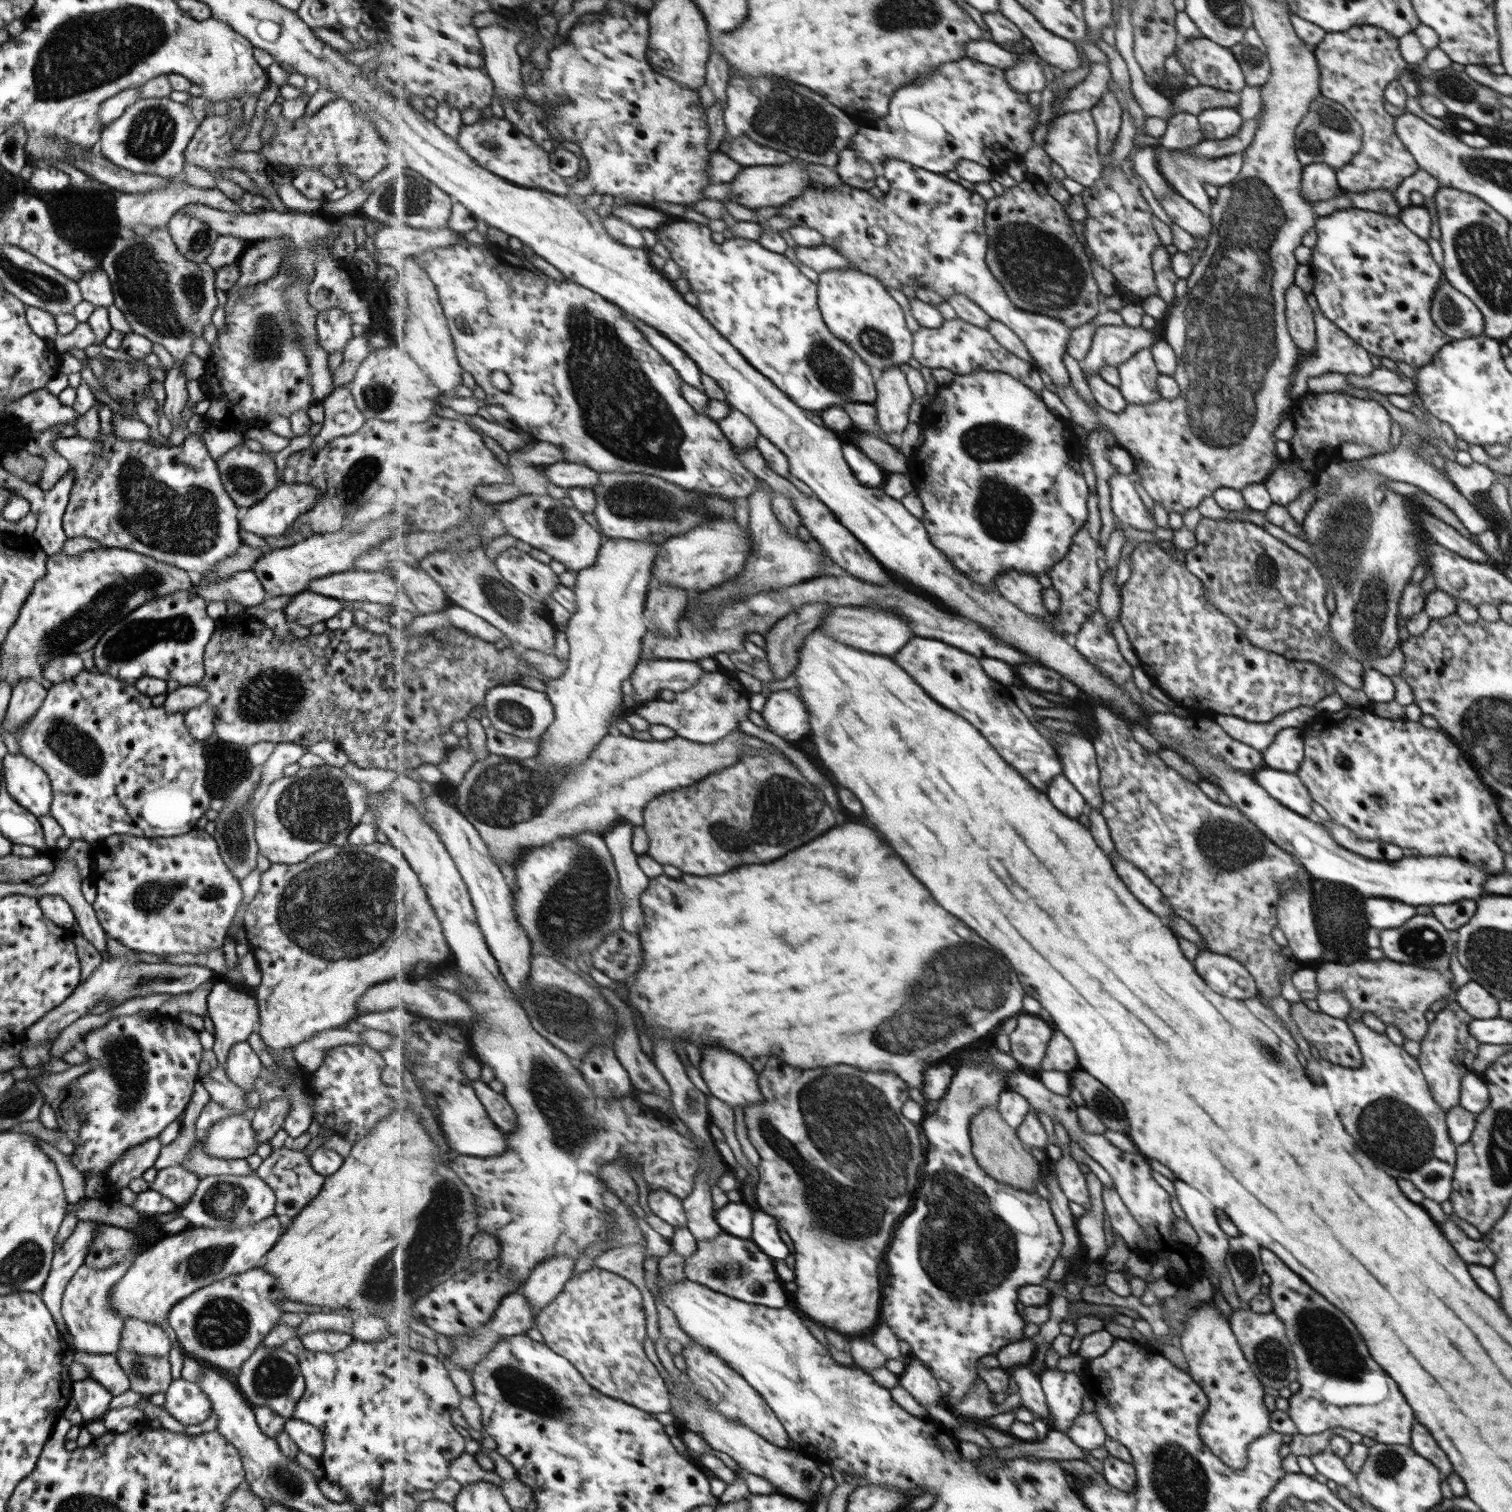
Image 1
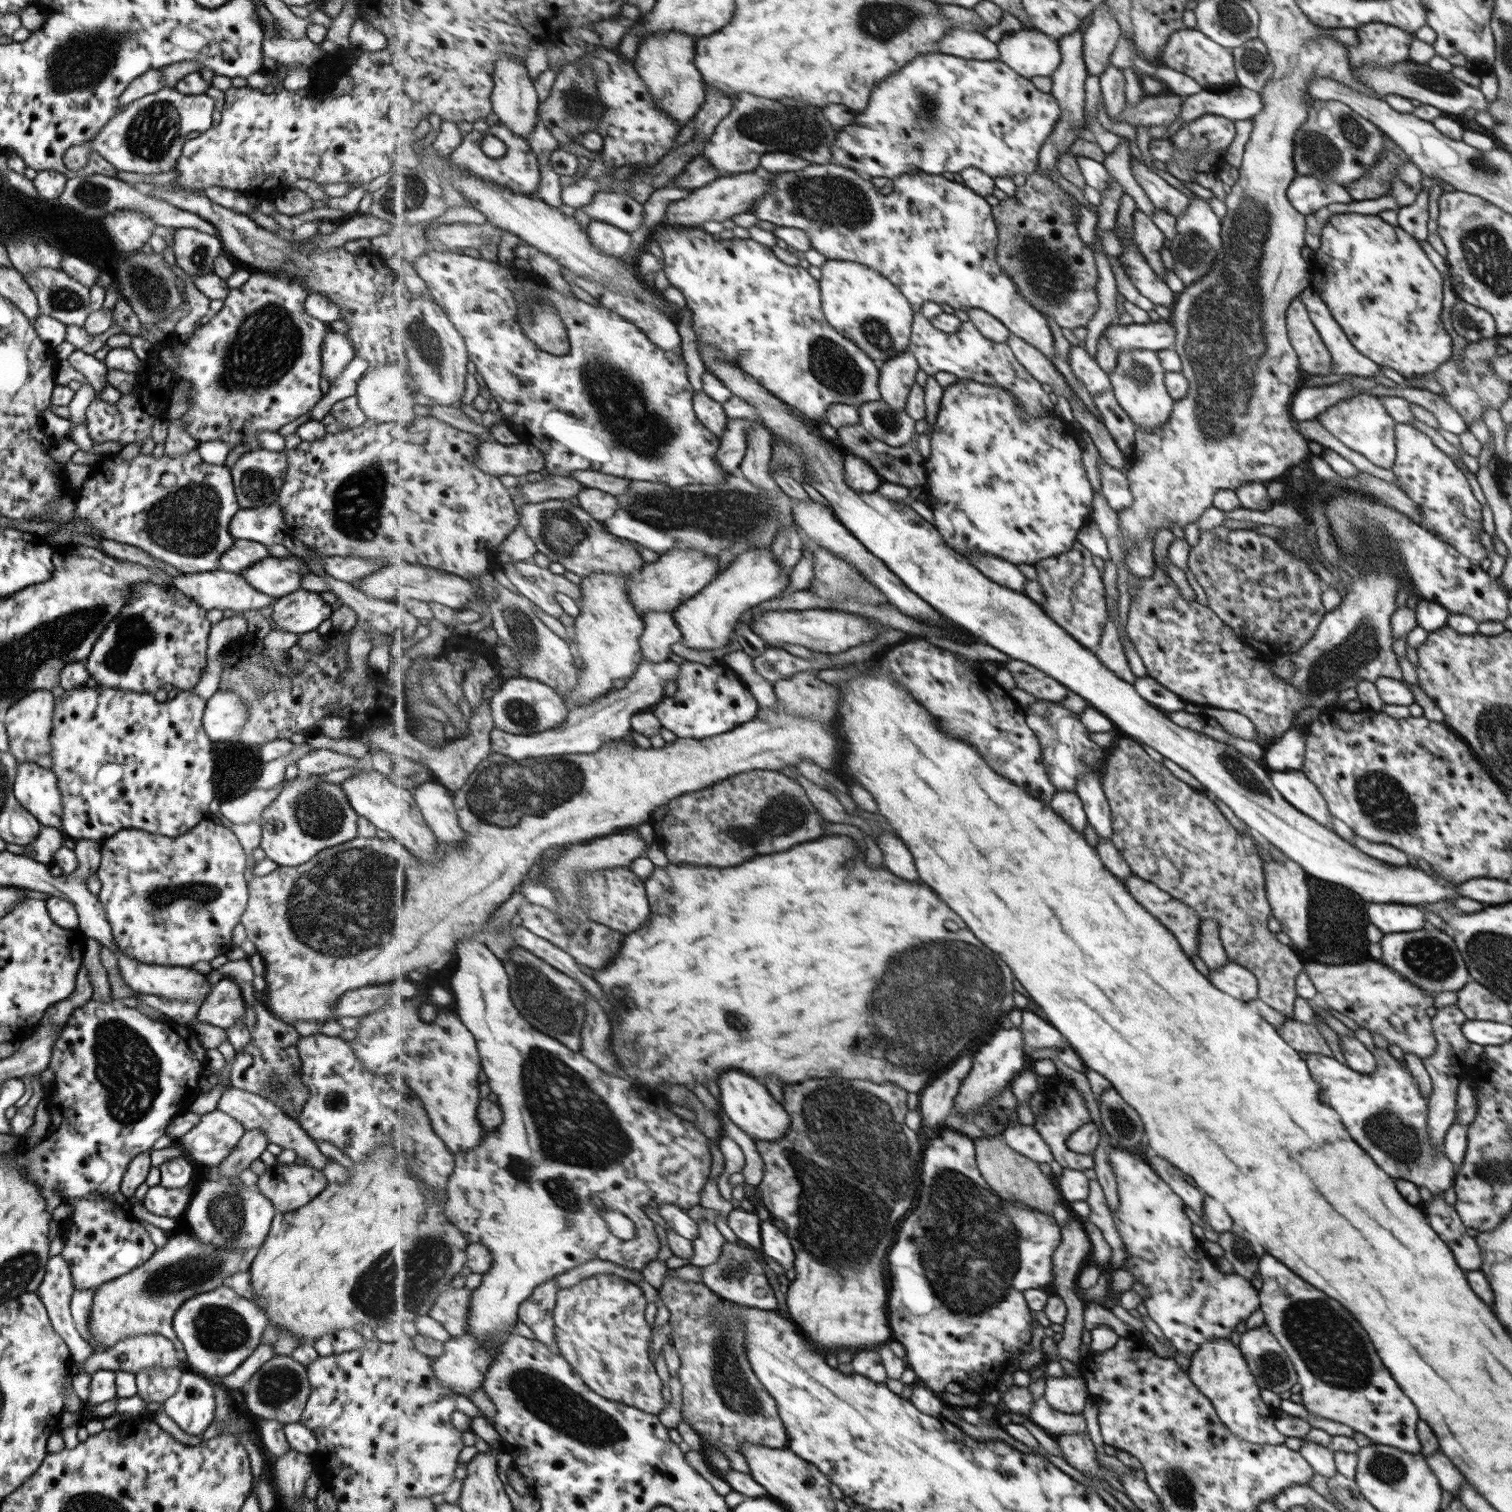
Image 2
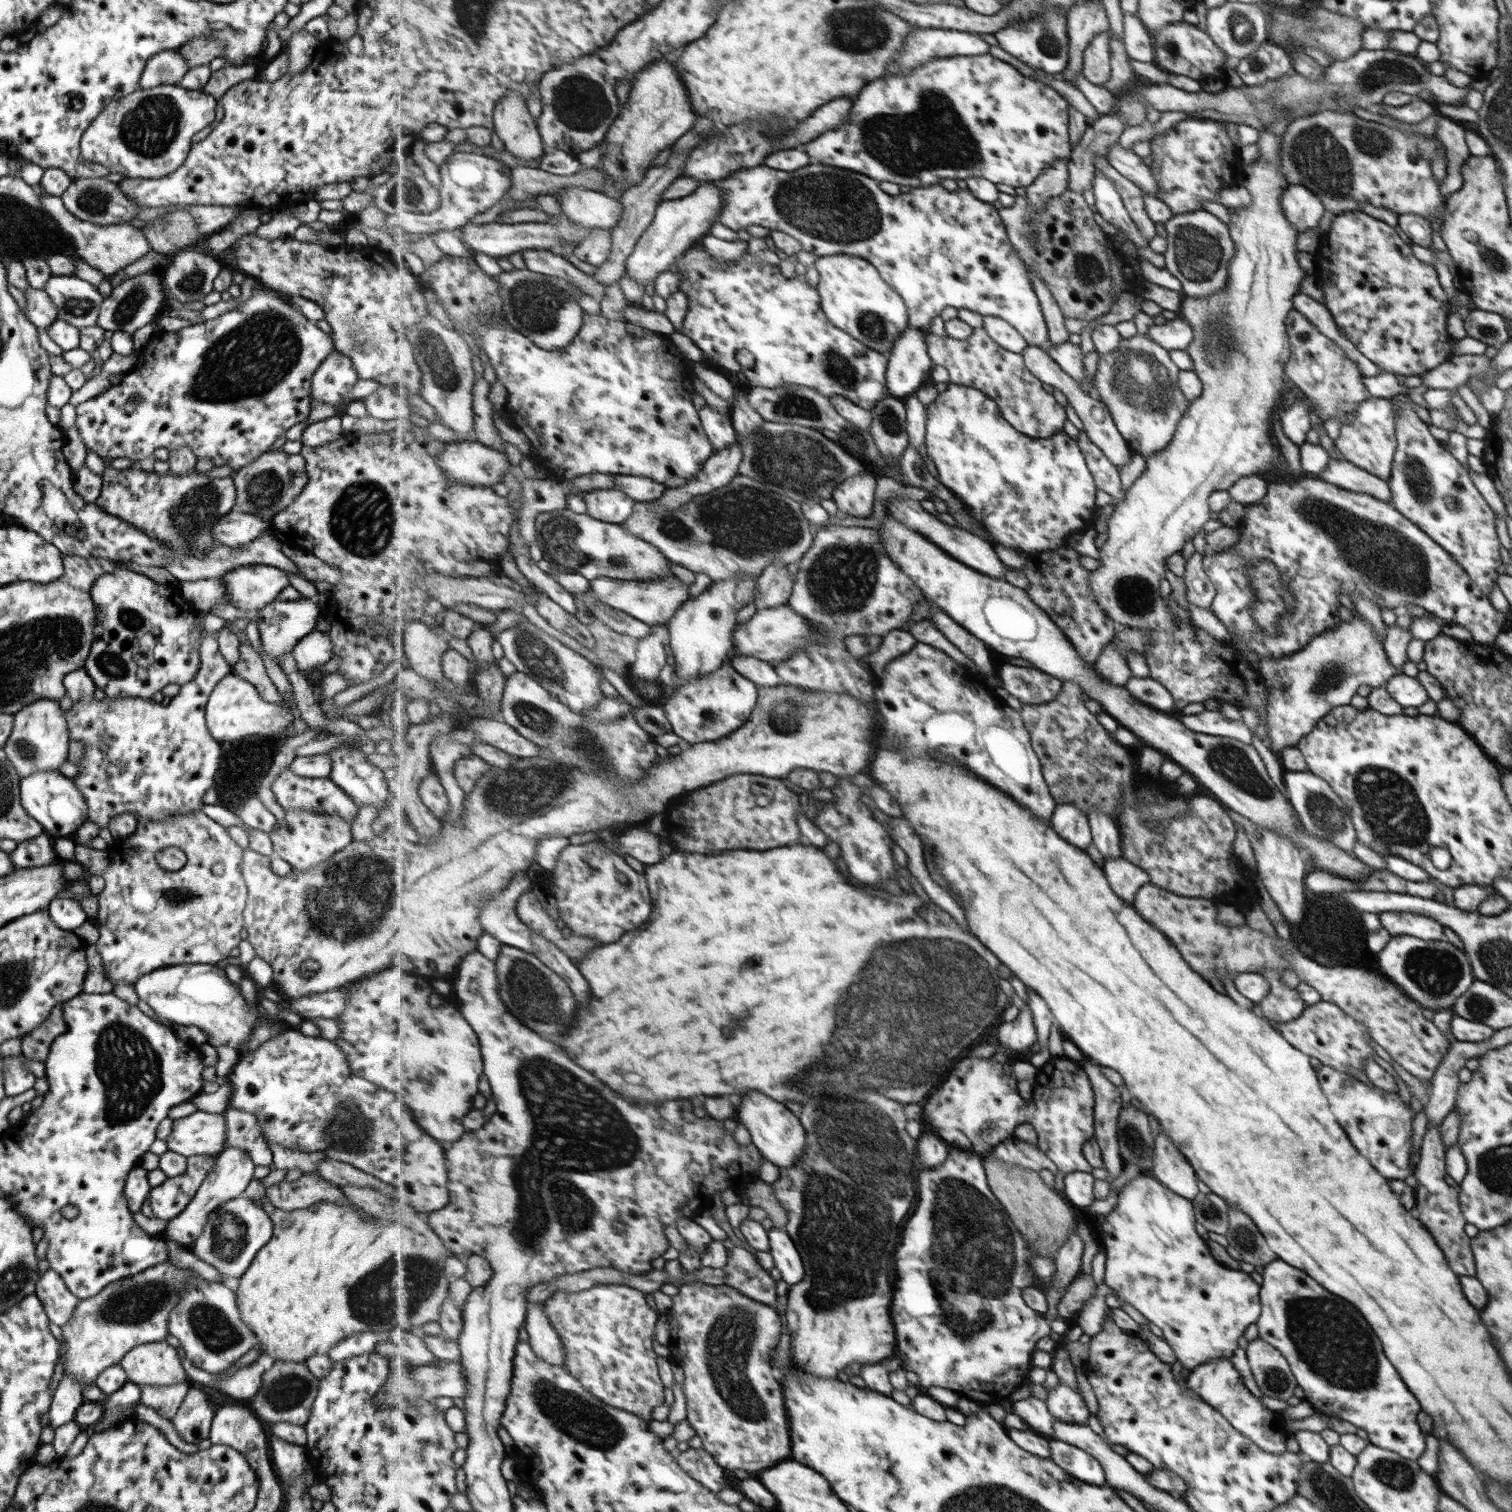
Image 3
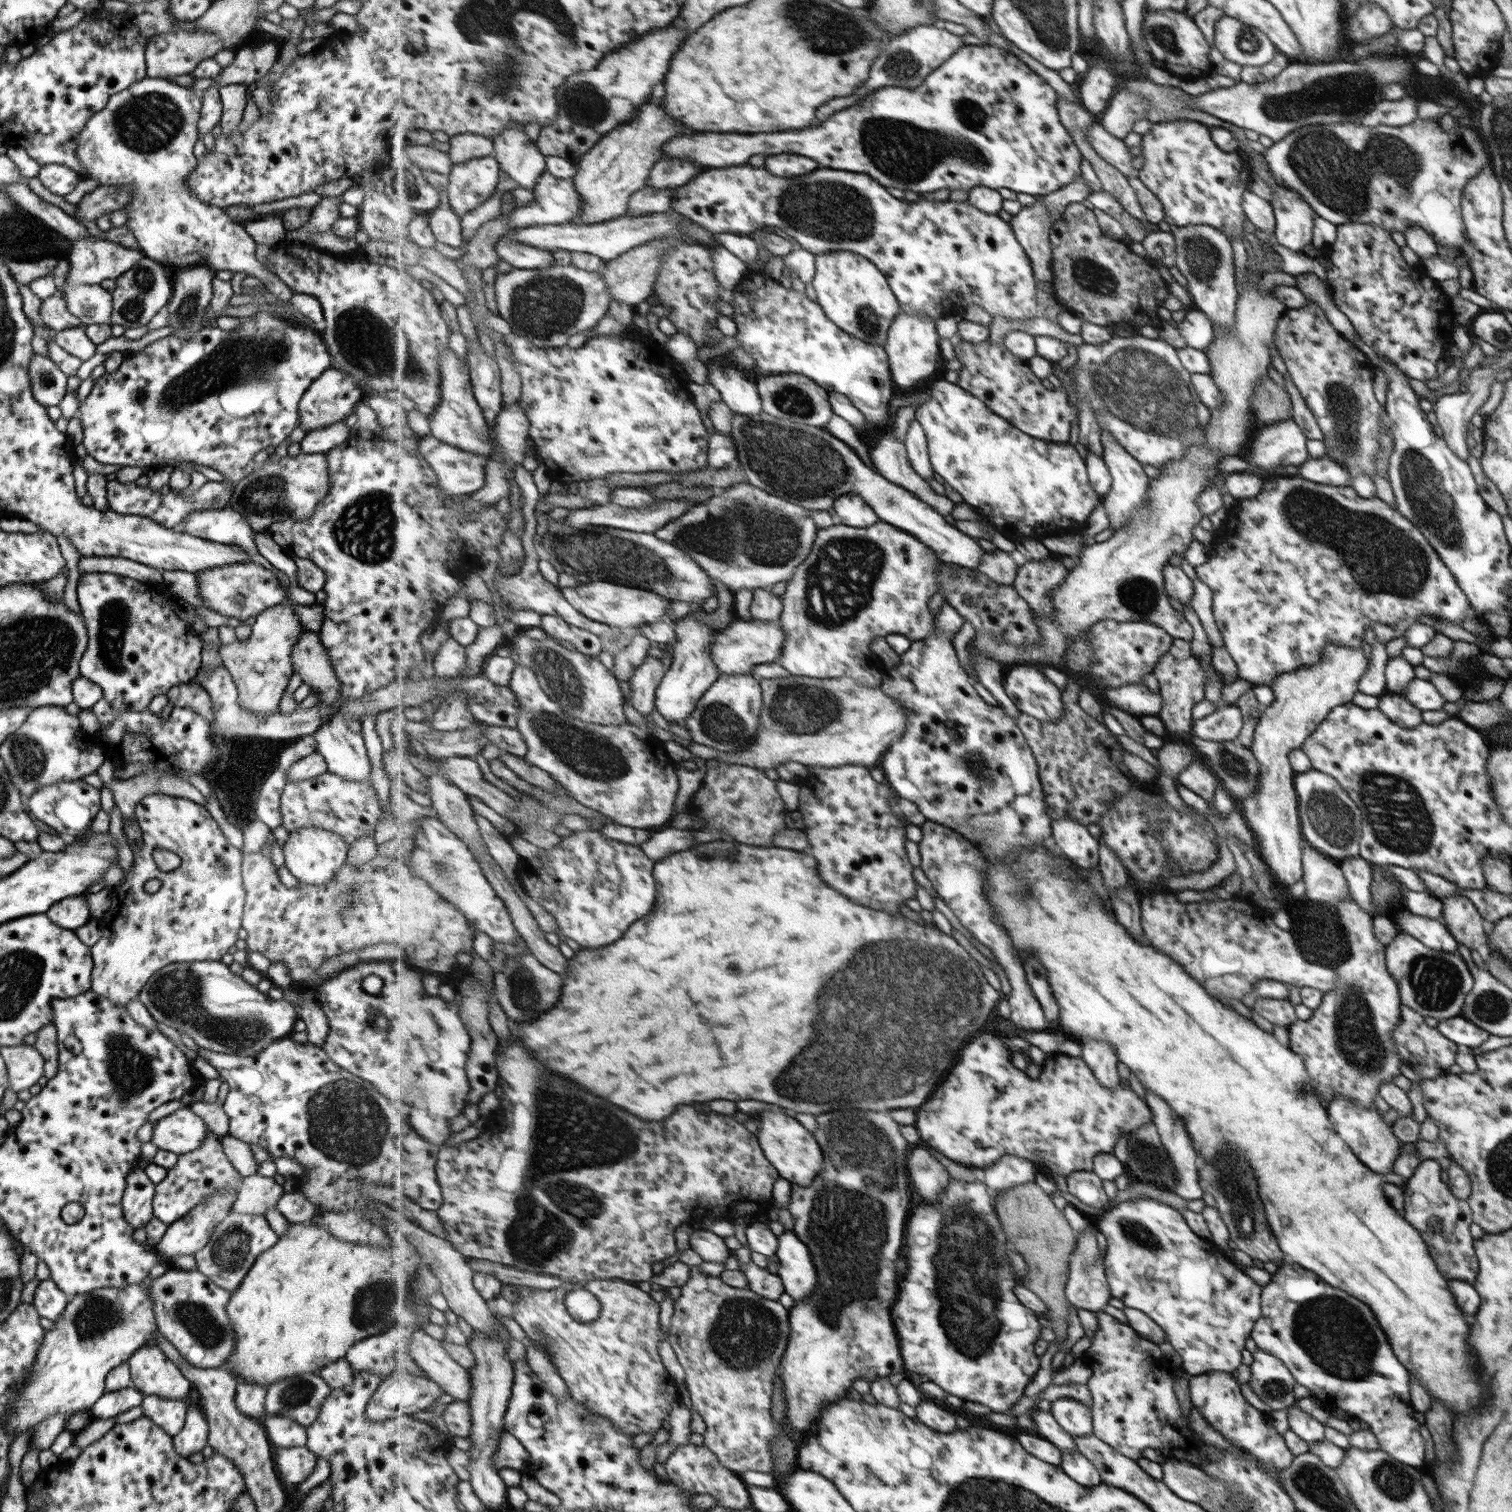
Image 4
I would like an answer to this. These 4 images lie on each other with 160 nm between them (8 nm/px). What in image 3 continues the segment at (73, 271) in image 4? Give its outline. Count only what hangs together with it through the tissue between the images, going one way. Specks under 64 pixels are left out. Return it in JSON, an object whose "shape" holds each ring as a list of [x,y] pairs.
{"shape":[[[38,185],[32,186],[32,188],[35,196],[40,200],[40,208],[45,209],[52,215],[53,220],[59,224],[61,230],[72,240],[77,258],[88,264],[91,268],[110,277],[122,268],[125,268],[125,266],[129,266],[131,262],[141,258],[146,252],[149,252],[150,248],[142,231],[129,225],[128,222],[101,226],[100,224],[91,224],[79,220],[62,205],[59,197],[41,193],[41,188]]]}

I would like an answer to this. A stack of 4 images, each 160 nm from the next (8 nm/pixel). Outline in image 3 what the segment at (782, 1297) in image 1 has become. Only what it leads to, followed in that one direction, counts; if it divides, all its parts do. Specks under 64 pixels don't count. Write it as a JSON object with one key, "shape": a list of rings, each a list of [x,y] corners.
{"shape":[[[733,1247],[729,1254],[727,1266],[723,1268],[728,1274],[725,1285],[737,1288],[753,1300],[773,1307],[779,1300],[777,1282],[757,1262],[755,1253],[752,1254],[745,1248]]]}

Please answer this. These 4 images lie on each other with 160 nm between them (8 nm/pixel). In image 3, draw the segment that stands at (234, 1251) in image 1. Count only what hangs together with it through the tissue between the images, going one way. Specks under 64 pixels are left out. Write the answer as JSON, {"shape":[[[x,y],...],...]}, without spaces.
{"shape":[[[164,1260],[139,1274],[107,1284],[95,1296],[78,1299],[69,1320],[61,1329],[62,1341],[58,1343],[58,1360],[63,1368],[62,1374],[70,1374],[81,1389],[86,1384],[94,1384],[104,1368],[119,1364],[122,1356],[131,1348],[141,1344],[164,1340],[168,1334],[167,1319],[169,1311],[177,1304],[178,1296],[189,1284],[195,1284],[199,1276],[190,1269],[179,1269]]]}

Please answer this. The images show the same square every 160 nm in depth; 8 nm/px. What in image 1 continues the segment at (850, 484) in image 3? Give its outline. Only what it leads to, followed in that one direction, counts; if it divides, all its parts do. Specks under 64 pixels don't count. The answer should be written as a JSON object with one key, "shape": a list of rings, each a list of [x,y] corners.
{"shape":[[[846,443],[843,447],[844,456],[850,467],[854,469],[855,476],[869,488],[883,487],[887,475],[884,469],[872,458],[869,458],[857,445]]]}

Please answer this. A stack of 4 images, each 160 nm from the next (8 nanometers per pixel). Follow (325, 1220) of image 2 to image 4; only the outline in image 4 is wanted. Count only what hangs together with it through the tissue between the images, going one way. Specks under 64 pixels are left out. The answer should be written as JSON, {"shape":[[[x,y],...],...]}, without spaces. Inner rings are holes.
{"shape":[[[290,1222],[286,1234],[282,1234],[275,1241],[275,1244],[262,1252],[255,1258],[249,1270],[243,1276],[243,1281],[239,1287],[230,1293],[229,1300],[225,1305],[226,1317],[231,1323],[234,1334],[234,1347],[232,1353],[223,1362],[225,1369],[230,1370],[238,1380],[246,1380],[253,1384],[271,1384],[276,1380],[302,1374],[303,1372],[315,1373],[320,1368],[335,1362],[345,1356],[347,1349],[358,1340],[381,1334],[391,1327],[405,1326],[412,1329],[419,1329],[426,1321],[426,1312],[429,1310],[429,1304],[426,1298],[431,1294],[442,1289],[441,1281],[432,1271],[429,1264],[424,1261],[424,1257],[419,1253],[419,1248],[408,1241],[394,1241],[388,1246],[369,1246],[368,1244],[353,1244],[352,1242],[343,1242],[334,1236],[331,1236],[324,1228],[319,1228],[316,1224],[307,1222]],[[385,1290],[387,1290],[387,1302],[385,1302]],[[426,1306],[426,1310],[420,1308]]]}

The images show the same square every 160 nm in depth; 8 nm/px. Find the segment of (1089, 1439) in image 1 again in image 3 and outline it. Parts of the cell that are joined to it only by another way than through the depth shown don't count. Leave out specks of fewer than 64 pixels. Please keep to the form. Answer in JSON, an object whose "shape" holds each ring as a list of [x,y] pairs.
{"shape":[[[1051,1438],[1050,1445],[1052,1459],[1059,1465],[1059,1468],[1070,1473],[1076,1480],[1099,1486],[1106,1483],[1102,1465],[1093,1456],[1057,1438]]]}

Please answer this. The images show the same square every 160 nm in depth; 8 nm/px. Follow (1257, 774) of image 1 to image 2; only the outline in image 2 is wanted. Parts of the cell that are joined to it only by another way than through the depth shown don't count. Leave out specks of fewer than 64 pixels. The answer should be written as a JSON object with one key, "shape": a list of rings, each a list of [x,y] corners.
{"shape":[[[1268,771],[1274,787],[1299,812],[1305,813],[1319,824],[1332,828],[1330,812],[1317,787],[1299,771]]]}

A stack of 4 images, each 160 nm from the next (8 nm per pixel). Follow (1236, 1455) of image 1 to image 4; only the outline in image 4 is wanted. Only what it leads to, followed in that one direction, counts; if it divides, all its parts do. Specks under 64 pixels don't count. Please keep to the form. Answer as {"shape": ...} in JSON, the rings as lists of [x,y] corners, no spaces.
{"shape":[[[1209,1371],[1203,1374],[1191,1375],[1188,1380],[1189,1400],[1195,1410],[1223,1436],[1225,1440],[1237,1445],[1242,1451],[1254,1456],[1259,1462],[1273,1464],[1276,1468],[1287,1468],[1291,1464],[1291,1454],[1283,1444],[1281,1435],[1277,1436],[1277,1431],[1271,1426],[1271,1418],[1267,1420],[1253,1408],[1249,1406],[1241,1394],[1237,1382],[1231,1378],[1231,1373]]]}

